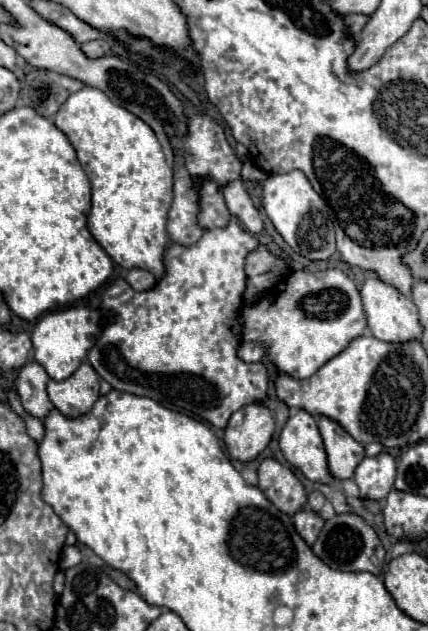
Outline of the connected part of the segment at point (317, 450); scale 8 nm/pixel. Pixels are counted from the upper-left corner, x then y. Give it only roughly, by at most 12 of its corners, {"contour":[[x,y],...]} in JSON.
{"contour":[[295,410],[279,436],[287,462],[331,484],[317,420]]}

